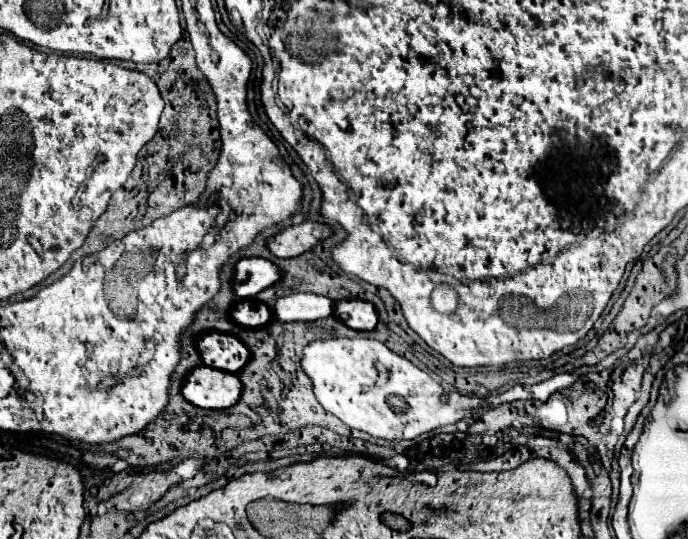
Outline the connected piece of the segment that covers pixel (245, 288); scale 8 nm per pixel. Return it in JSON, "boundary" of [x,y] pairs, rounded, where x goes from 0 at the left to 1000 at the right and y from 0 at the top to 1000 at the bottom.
{"boundary":[[[382,477],[350,481],[342,499],[342,547],[368,551],[411,514],[406,492]]]}

